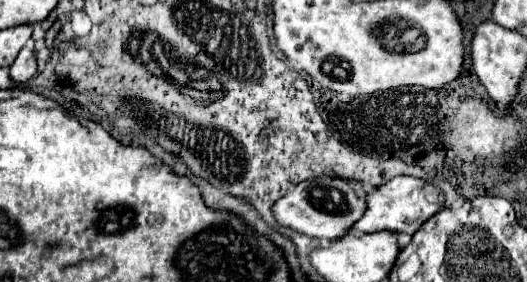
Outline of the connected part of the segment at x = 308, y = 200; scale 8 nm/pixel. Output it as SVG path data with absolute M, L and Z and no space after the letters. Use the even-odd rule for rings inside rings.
M318 176L296 184L284 198L280 198L272 206L272 214L280 226L292 228L300 234L318 240L334 240L338 236L344 236L350 230L350 224L362 218L364 210L366 210L366 192L360 188L360 184L330 176Z

